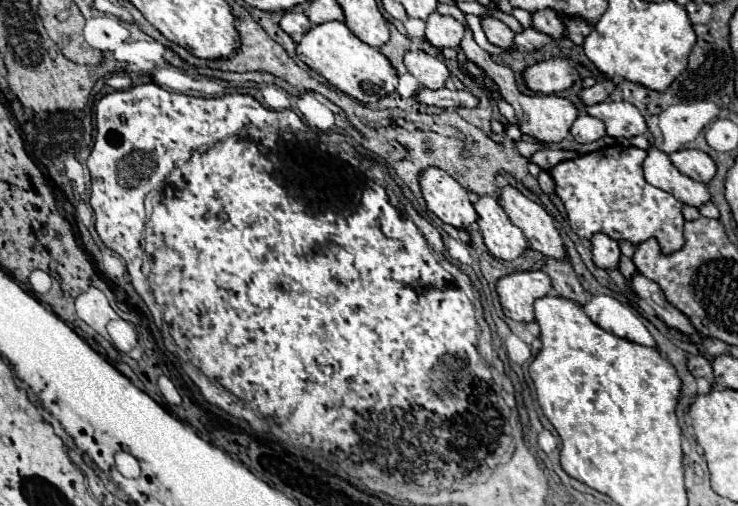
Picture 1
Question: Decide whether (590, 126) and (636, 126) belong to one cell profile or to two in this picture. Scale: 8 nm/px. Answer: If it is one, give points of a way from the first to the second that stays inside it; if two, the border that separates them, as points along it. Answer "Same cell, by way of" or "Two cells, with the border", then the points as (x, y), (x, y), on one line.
Two cells, with the border (583, 112), (603, 121), (607, 134)

